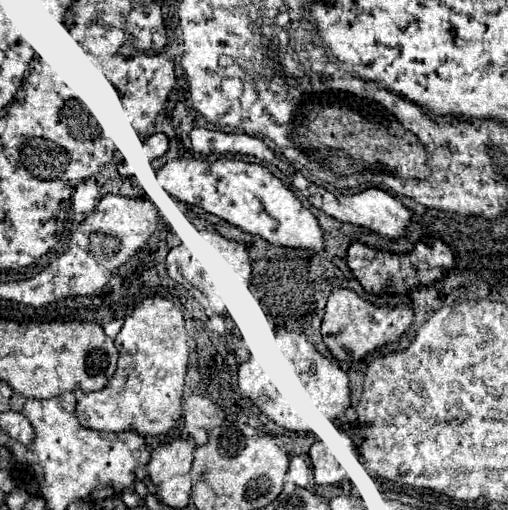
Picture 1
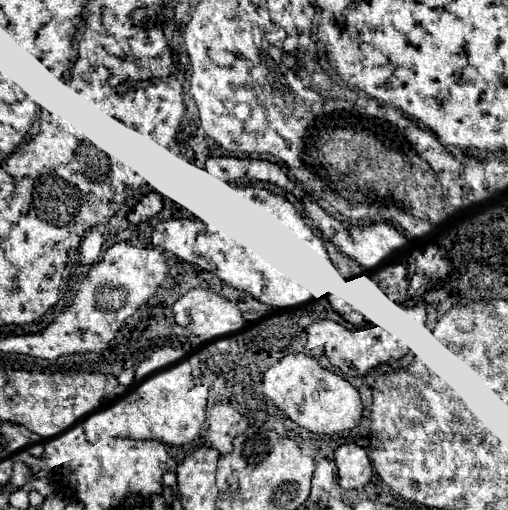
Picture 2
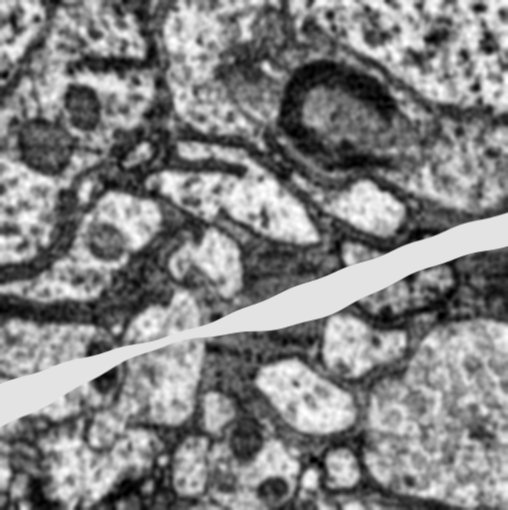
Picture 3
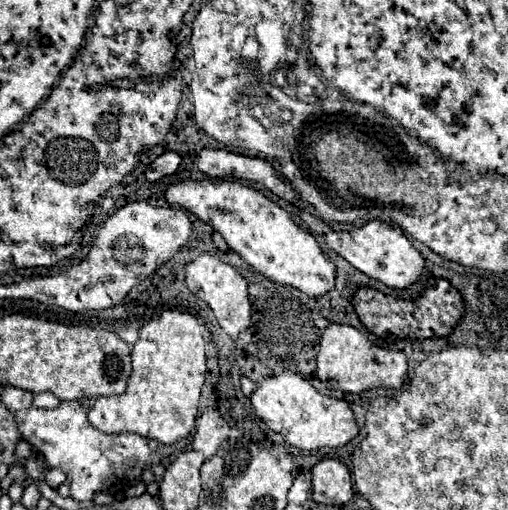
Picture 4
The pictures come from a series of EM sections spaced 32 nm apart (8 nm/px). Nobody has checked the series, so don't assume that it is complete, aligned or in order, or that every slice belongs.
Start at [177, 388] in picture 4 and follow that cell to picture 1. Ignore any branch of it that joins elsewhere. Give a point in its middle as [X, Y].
[145, 395]

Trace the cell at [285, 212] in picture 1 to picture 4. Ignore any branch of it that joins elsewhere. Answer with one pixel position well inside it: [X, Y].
[251, 223]

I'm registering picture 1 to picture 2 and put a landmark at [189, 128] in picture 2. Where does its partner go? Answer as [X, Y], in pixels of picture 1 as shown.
[179, 99]

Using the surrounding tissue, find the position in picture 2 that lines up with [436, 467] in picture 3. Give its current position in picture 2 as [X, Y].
[442, 475]

